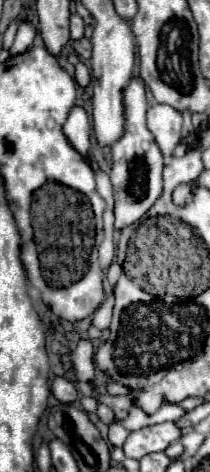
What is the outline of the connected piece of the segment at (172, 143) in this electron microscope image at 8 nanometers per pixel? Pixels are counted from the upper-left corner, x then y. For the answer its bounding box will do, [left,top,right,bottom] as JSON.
[147,104,181,156]

